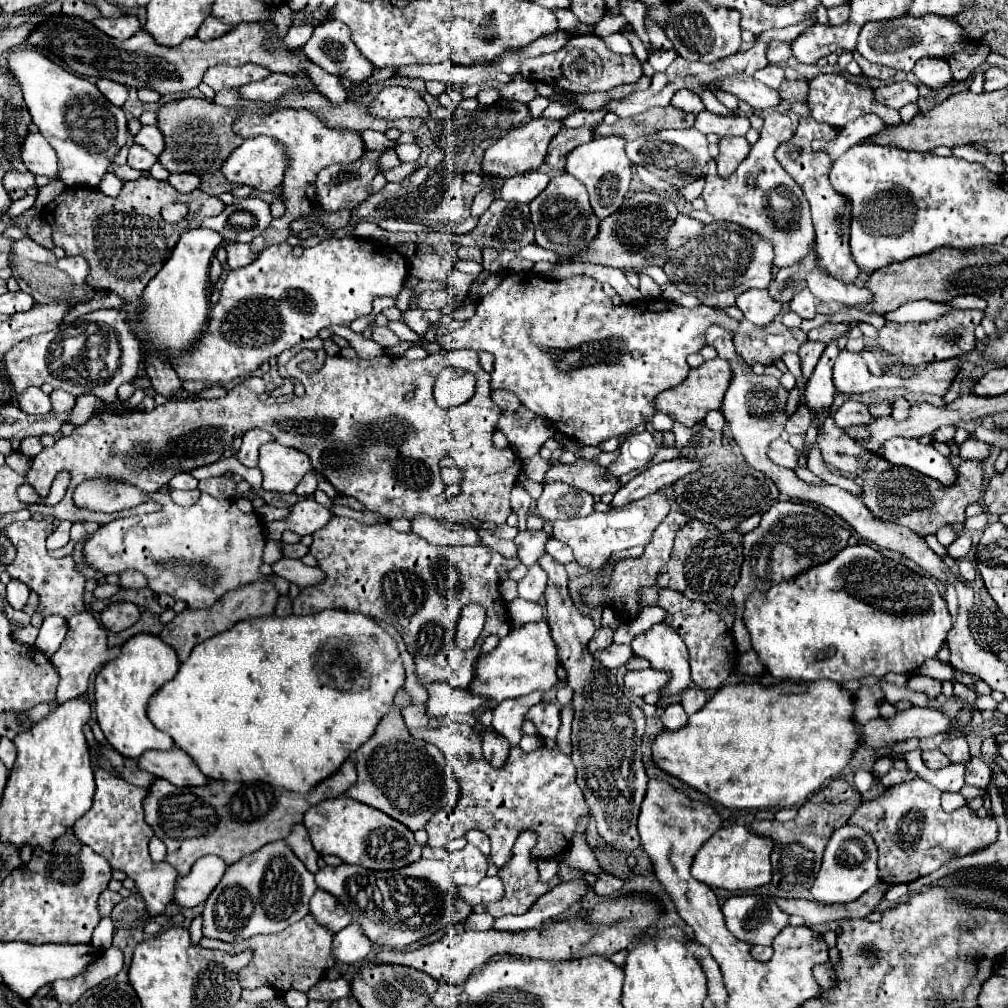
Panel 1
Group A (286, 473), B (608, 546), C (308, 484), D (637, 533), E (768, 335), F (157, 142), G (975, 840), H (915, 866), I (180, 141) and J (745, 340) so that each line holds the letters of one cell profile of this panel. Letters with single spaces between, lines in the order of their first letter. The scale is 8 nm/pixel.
A
B D
C
E J
F
G H
I

